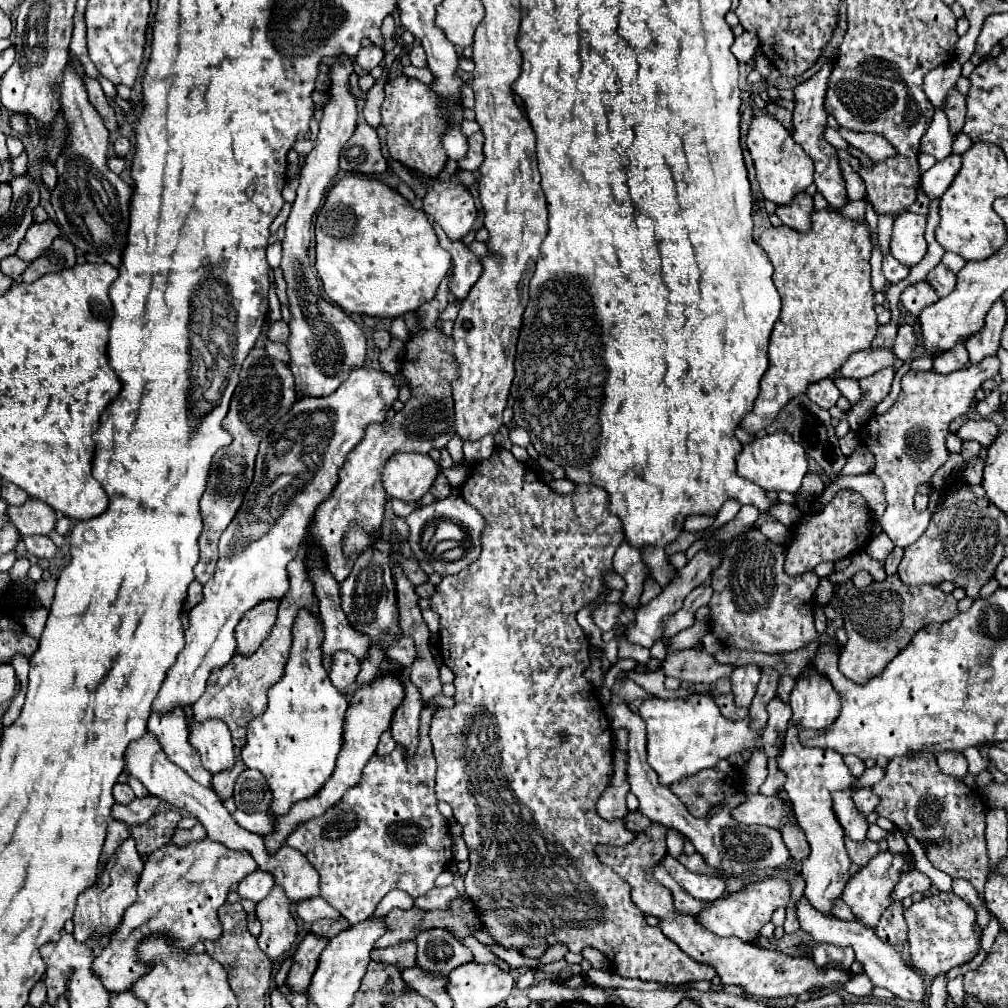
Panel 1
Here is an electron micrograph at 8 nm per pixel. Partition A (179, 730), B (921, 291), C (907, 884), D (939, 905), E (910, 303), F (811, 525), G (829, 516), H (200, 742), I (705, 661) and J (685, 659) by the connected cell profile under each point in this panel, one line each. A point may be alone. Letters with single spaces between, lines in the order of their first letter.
A
B E
C
D
F G
H
I J

